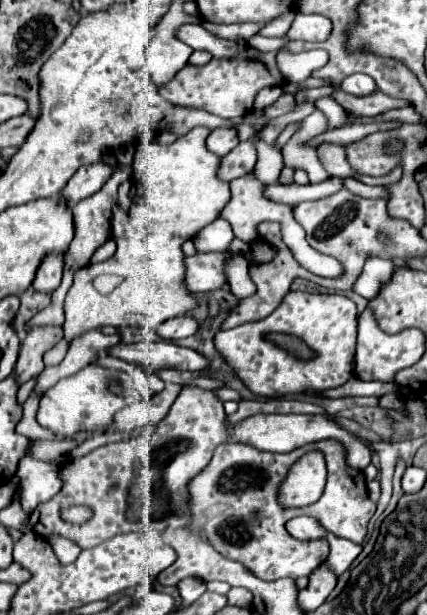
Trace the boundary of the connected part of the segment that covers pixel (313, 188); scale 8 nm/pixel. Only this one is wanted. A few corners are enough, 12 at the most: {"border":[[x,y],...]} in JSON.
{"border":[[340,179],[316,185],[266,185],[264,195],[294,207],[342,189]]}

